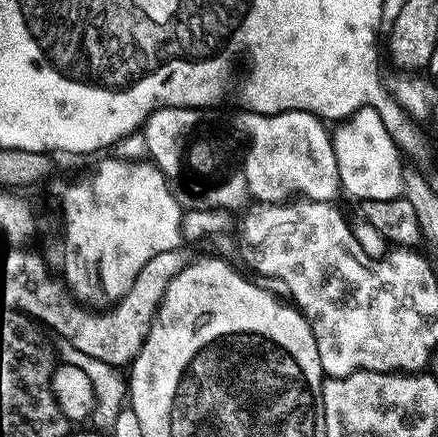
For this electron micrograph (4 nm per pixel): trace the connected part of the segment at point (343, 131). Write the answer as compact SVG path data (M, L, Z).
M361 108L350 119L343 120L333 129L334 153L340 174L340 188L343 193L358 200L394 201L407 191L404 184L404 156L398 144L388 134L388 126L376 114L374 108Z

